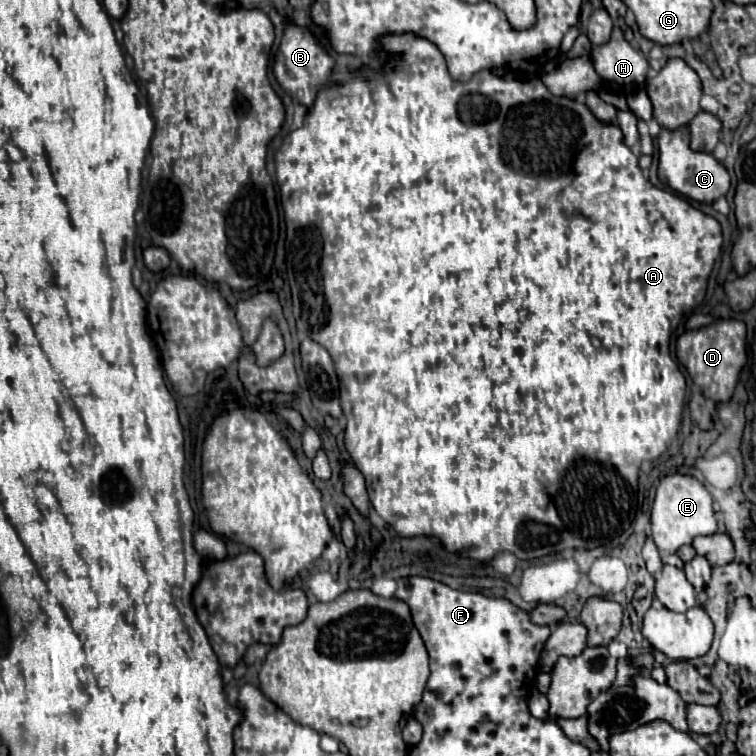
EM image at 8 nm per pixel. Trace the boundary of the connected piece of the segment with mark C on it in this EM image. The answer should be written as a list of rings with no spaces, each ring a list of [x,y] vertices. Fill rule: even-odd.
[[[688,128],[676,130],[660,130],[658,136],[658,150],[660,150],[660,164],[658,164],[658,178],[668,184],[672,190],[698,200],[698,202],[714,202],[716,198],[724,196],[730,188],[730,174],[728,170],[706,152],[692,152],[690,150],[690,134]]]

